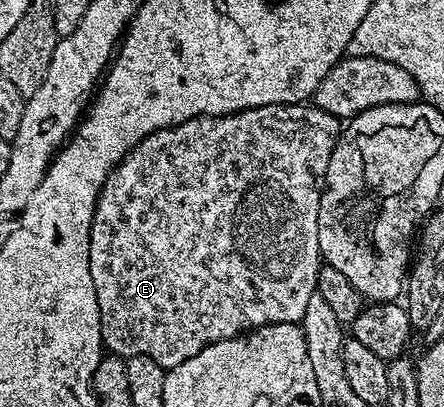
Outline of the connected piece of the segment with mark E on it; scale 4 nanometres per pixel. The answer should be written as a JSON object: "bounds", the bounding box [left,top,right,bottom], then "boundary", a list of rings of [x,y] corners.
{"bounds":[89,103,341,369],"boundary":[[[282,103],[281,105],[250,107],[244,111],[237,112],[236,115],[202,115],[196,119],[185,121],[176,127],[170,127],[164,131],[147,135],[142,139],[109,173],[93,213],[93,225],[91,226],[91,236],[89,237],[89,273],[93,277],[93,289],[97,289],[97,305],[99,306],[99,316],[101,317],[101,337],[103,338],[104,348],[112,355],[124,357],[144,355],[145,357],[153,357],[153,361],[160,363],[164,369],[170,369],[181,365],[181,361],[189,361],[189,357],[201,353],[201,349],[205,349],[210,343],[216,343],[222,339],[232,339],[234,335],[254,331],[256,327],[264,327],[270,323],[299,323],[305,317],[305,305],[309,305],[309,297],[317,294],[319,269],[321,266],[319,253],[319,202],[323,192],[323,182],[329,169],[329,157],[333,153],[335,142],[339,140],[340,134],[341,123],[334,115],[325,113],[314,105],[288,105]]]}

